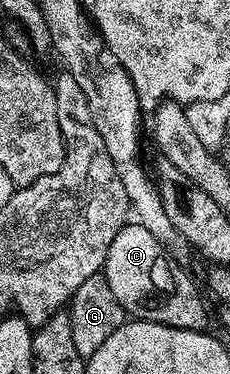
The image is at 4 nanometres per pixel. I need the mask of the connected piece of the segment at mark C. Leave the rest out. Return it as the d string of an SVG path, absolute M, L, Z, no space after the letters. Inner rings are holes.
M137 221L127 222L108 245L104 274L112 297L120 301L127 316L176 329L206 331L206 303L190 275L169 255L167 248Z

